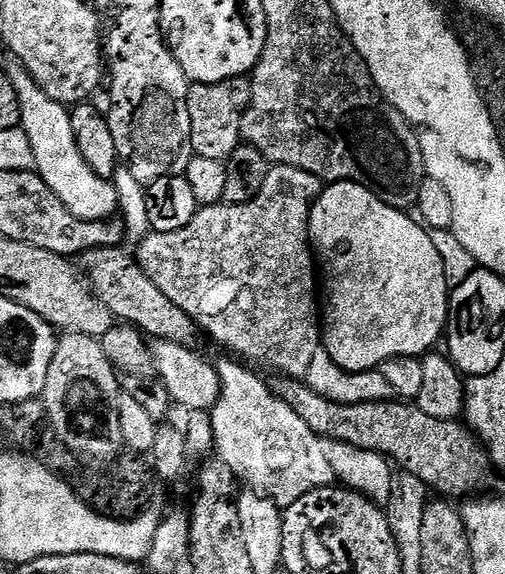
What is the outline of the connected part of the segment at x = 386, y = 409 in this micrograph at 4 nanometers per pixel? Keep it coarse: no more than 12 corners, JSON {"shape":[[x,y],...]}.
{"shape":[[301,378],[271,387],[317,436],[380,452],[442,497],[489,454],[457,420],[394,398],[344,404]]}

